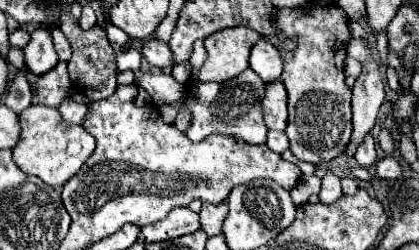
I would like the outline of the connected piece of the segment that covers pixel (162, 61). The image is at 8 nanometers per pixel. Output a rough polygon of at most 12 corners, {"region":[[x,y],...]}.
{"region":[[150,39],[142,55],[154,67],[174,67],[170,45]]}

